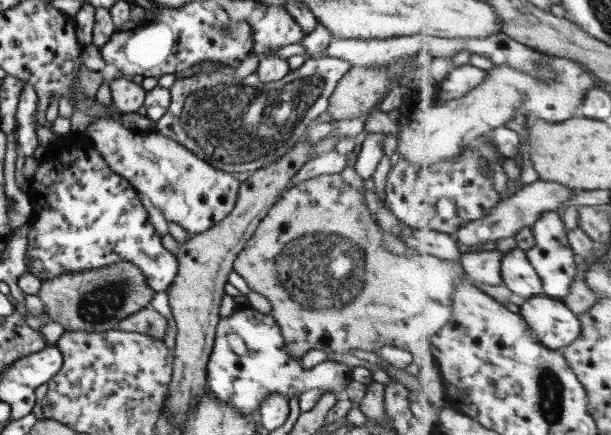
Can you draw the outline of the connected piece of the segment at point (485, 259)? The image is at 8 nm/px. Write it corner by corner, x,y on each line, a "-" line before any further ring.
496,249
464,253
461,262
466,274
472,280
488,284
488,286
504,286
502,272
504,254

